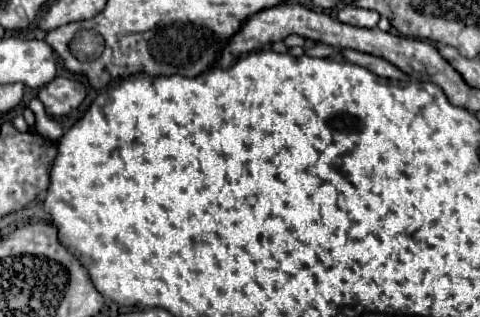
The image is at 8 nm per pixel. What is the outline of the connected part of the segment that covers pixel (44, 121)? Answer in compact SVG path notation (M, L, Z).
M31 99L29 101L29 109L35 113L36 124L35 131L39 135L43 135L49 141L57 141L63 135L63 129L59 127L59 123L45 115L45 108L39 99Z

